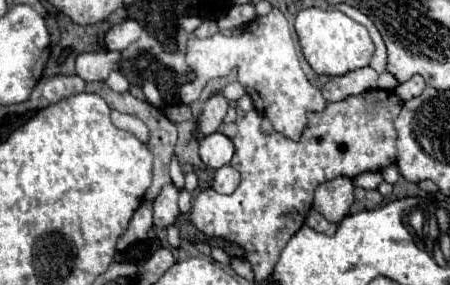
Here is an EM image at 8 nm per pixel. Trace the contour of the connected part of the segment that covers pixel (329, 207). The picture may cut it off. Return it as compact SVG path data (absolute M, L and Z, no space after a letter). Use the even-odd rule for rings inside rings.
M339 176L333 178L325 184L321 184L315 190L315 200L313 200L313 208L317 212L321 212L329 222L339 224L347 214L349 208L353 204L355 196L353 196L353 180Z

